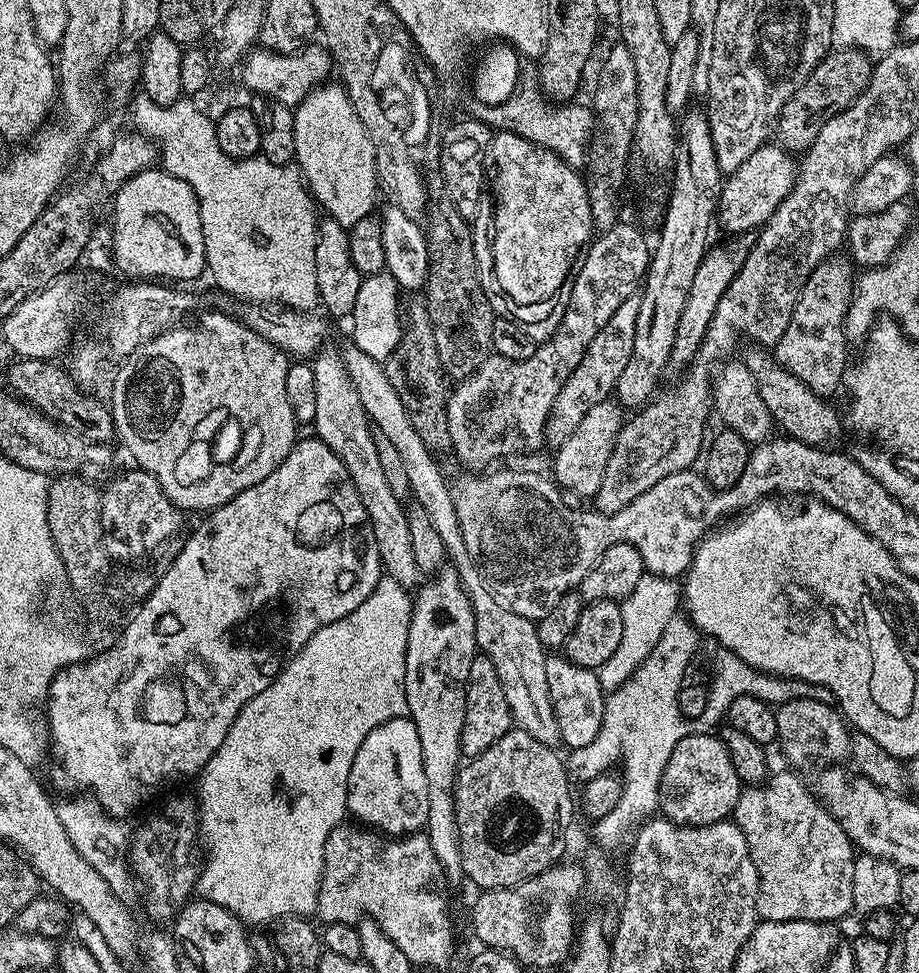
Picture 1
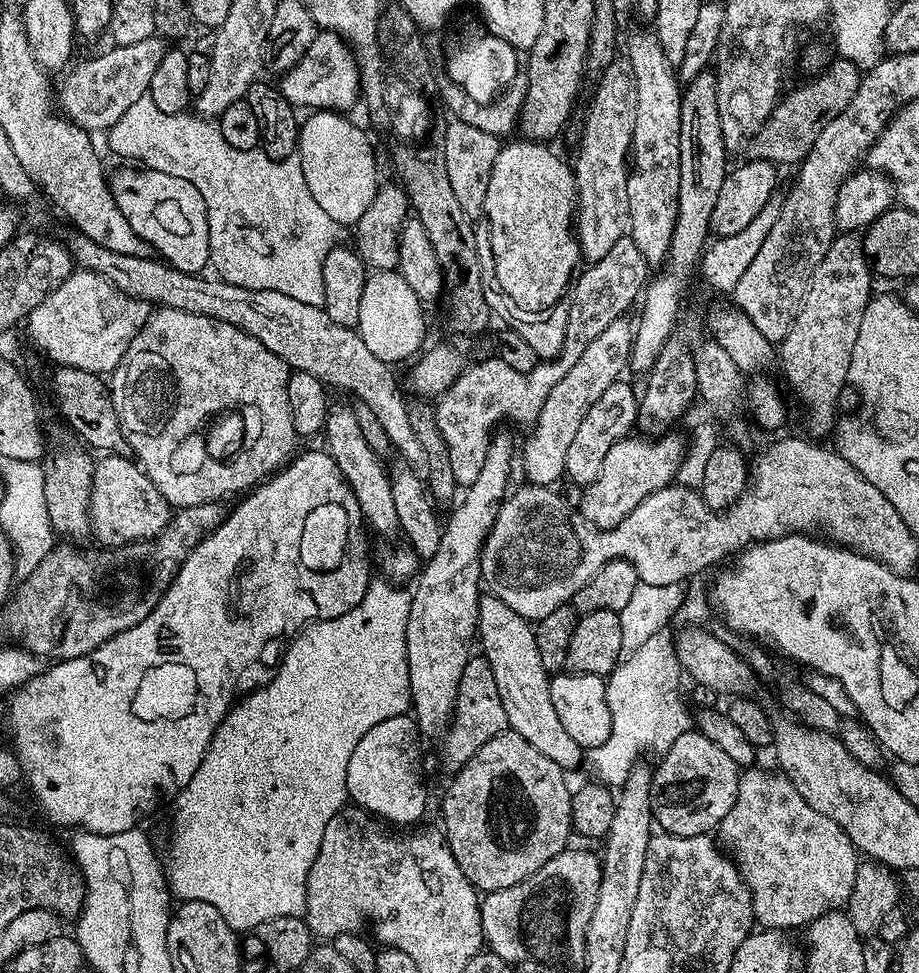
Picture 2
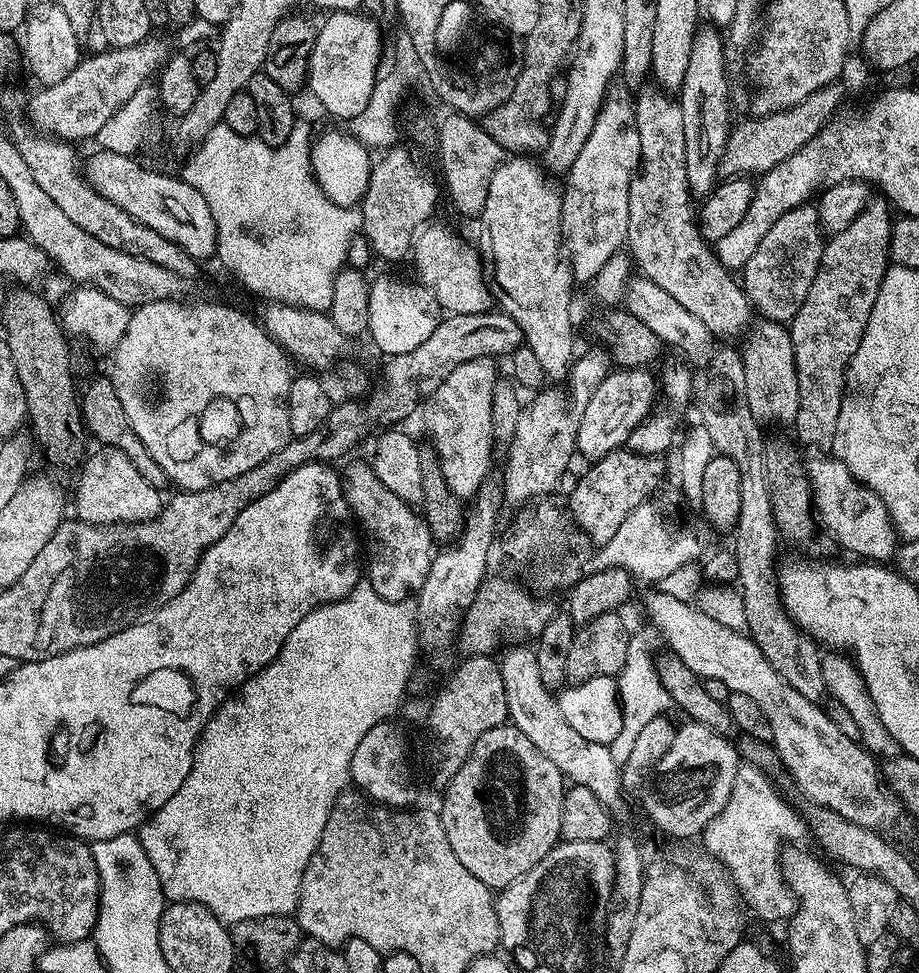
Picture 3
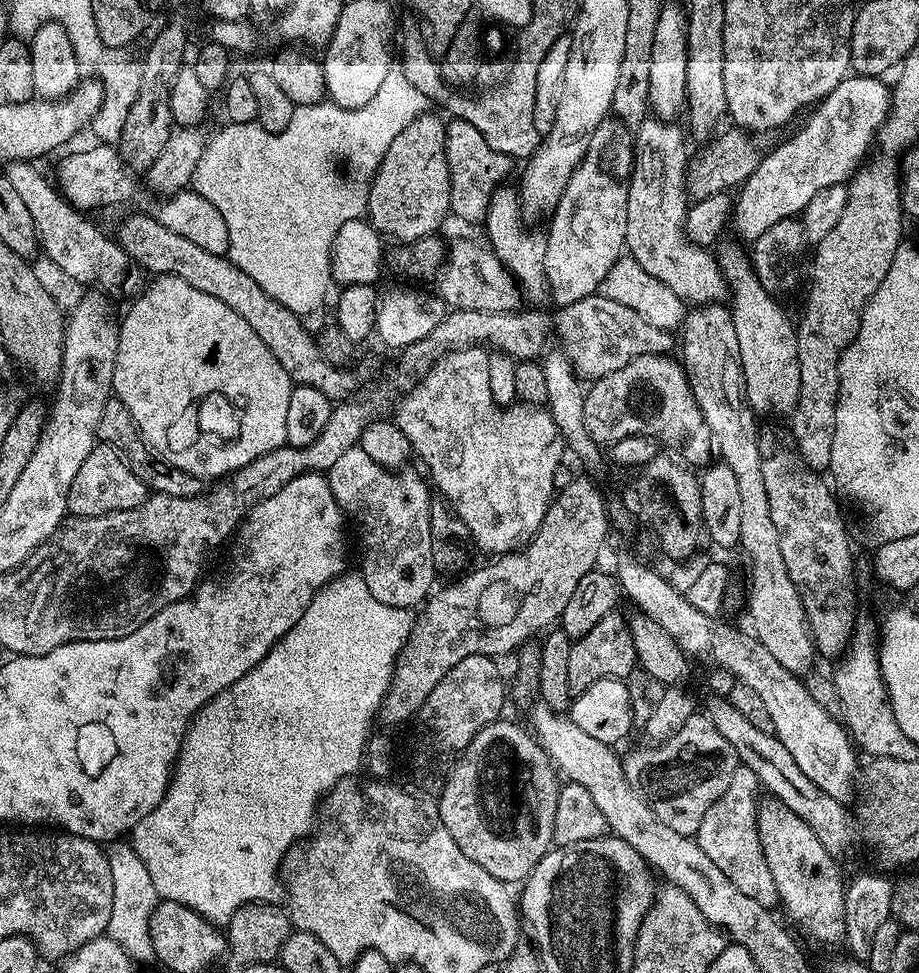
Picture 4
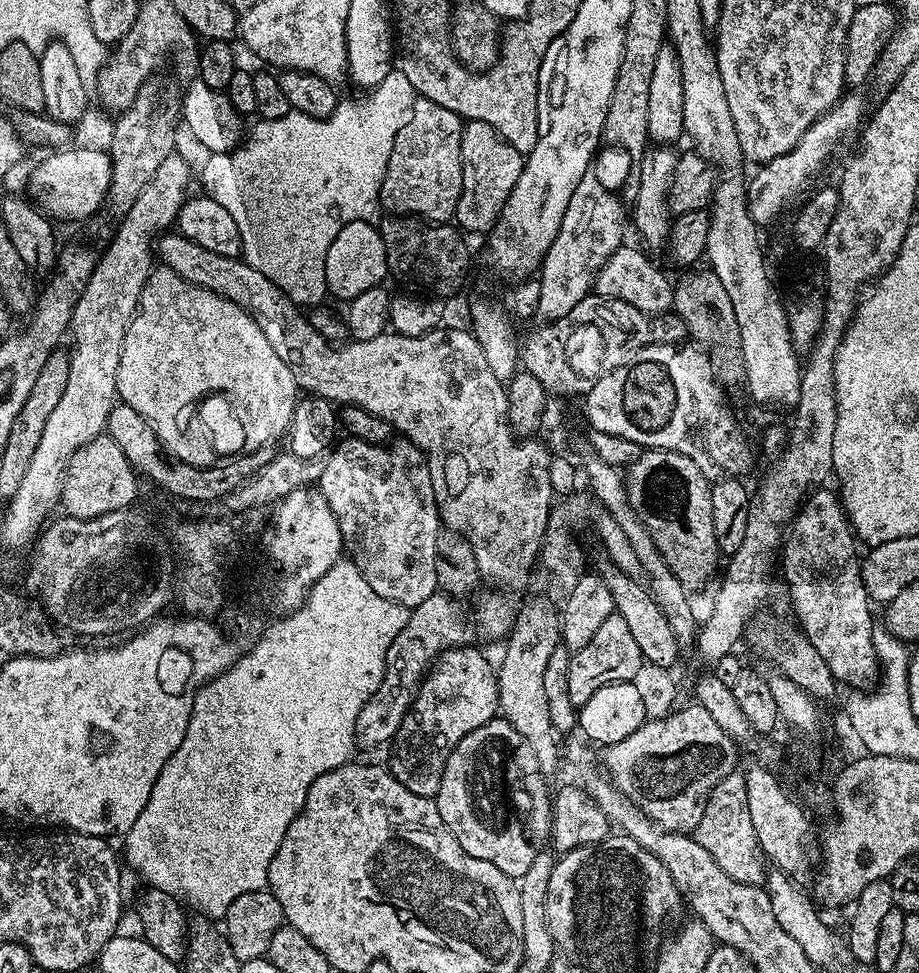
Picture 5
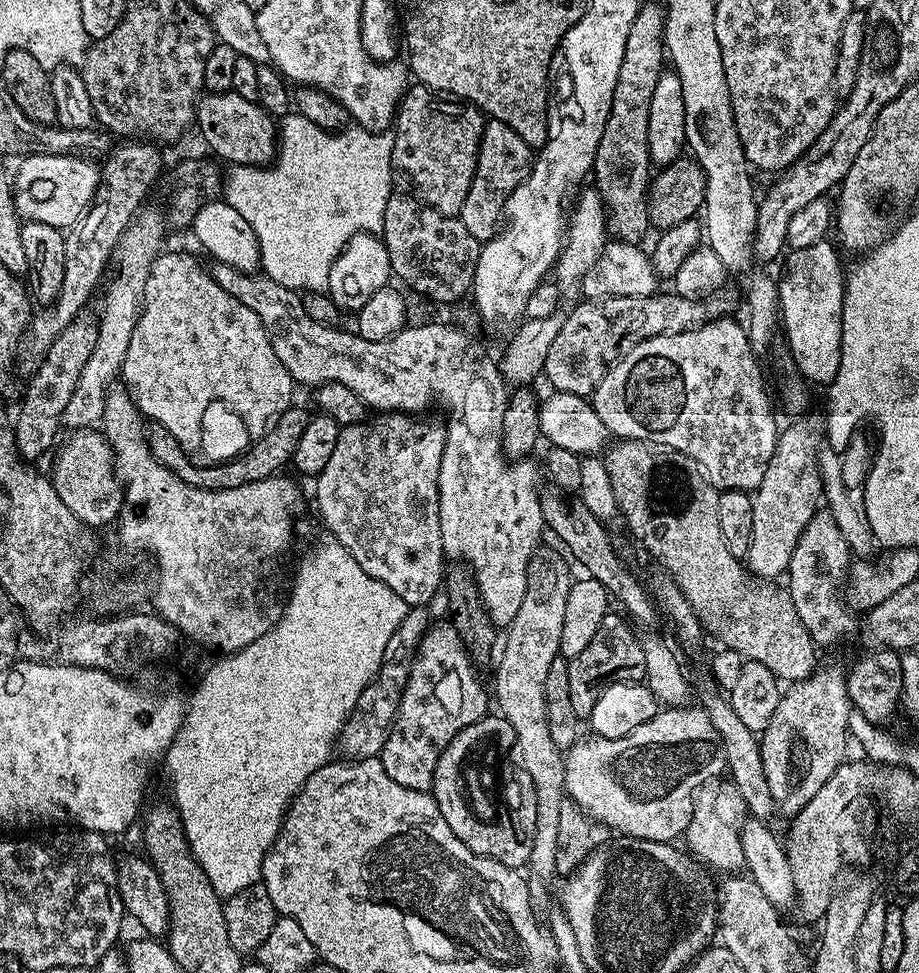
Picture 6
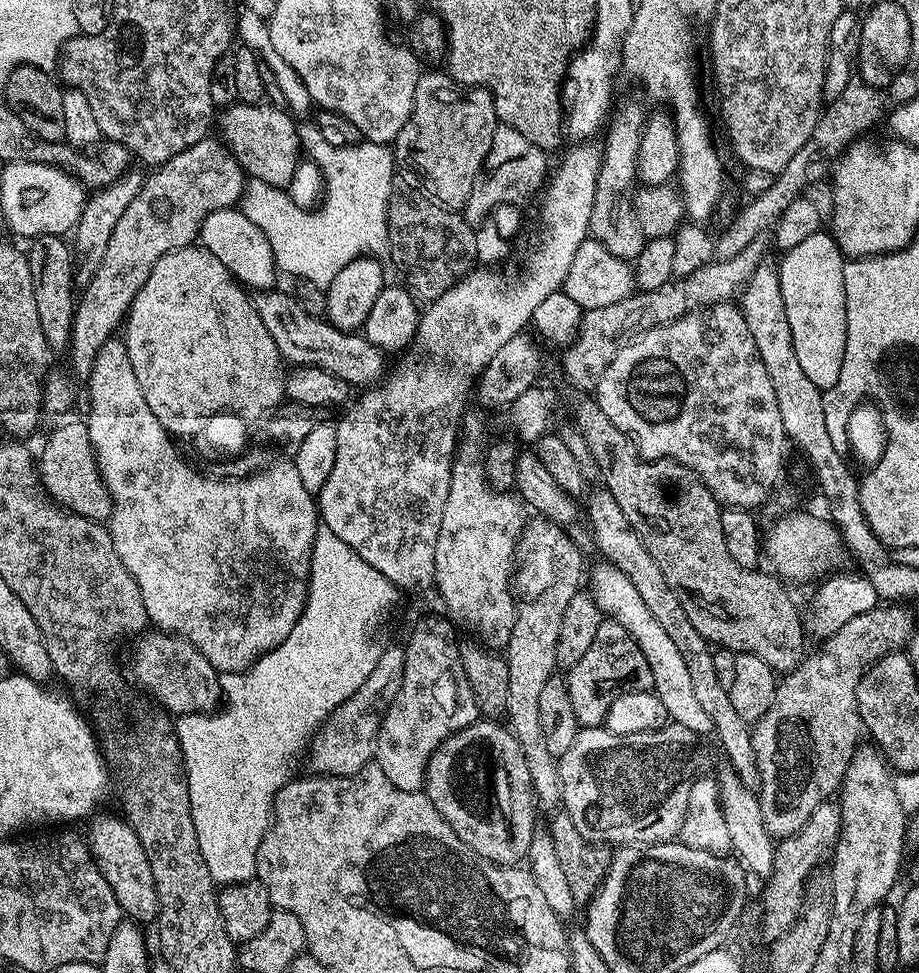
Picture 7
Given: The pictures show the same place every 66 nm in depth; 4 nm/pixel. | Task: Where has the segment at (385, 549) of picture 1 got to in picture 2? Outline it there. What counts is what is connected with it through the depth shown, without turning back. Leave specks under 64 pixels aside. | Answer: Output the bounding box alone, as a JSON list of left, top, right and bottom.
[323,404,400,533]

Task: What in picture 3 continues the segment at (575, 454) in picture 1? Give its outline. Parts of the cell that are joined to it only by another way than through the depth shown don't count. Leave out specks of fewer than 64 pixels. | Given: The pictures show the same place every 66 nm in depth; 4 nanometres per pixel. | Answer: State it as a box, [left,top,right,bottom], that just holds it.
[576,366,658,462]

